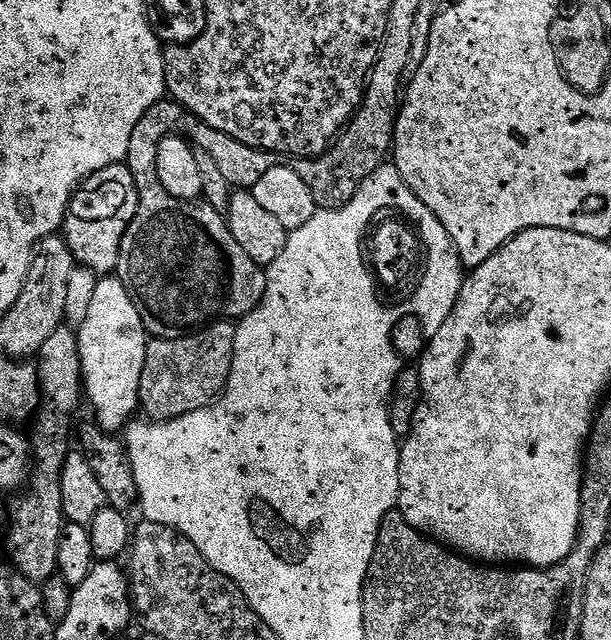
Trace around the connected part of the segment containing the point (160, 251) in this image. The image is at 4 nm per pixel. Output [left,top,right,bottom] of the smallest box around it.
[117,99,283,339]

